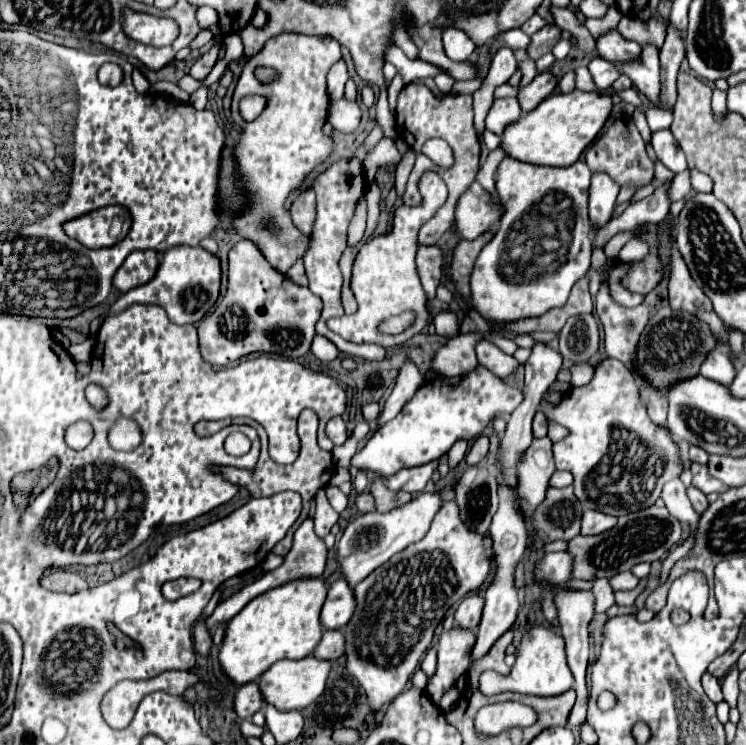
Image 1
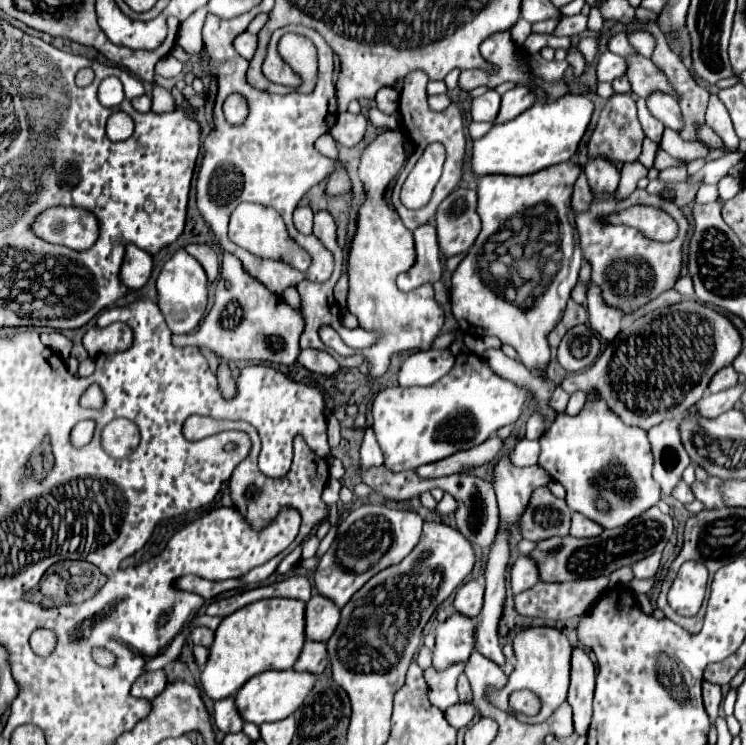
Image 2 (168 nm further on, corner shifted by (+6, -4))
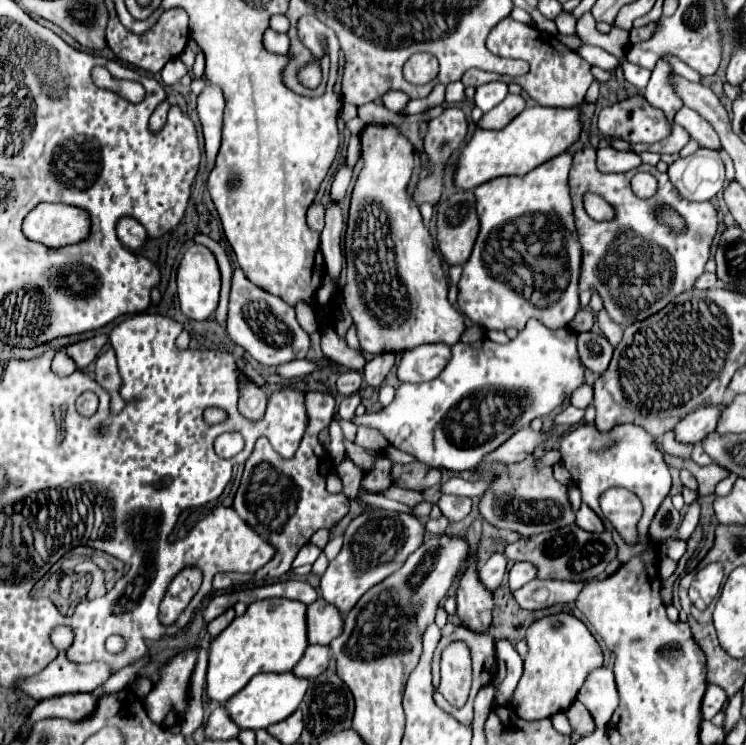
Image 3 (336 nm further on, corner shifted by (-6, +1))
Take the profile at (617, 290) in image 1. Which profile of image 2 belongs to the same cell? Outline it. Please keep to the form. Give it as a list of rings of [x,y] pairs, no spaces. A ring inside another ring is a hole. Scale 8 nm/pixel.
[[[592,285],[588,289],[588,315],[590,315],[590,327],[606,341],[612,341],[616,333],[620,331],[620,321],[624,317],[622,309],[616,309],[614,305],[606,305],[606,301],[600,297],[600,287]]]

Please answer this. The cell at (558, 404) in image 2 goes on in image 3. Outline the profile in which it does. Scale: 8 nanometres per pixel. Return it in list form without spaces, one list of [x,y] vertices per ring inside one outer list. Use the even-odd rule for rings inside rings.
[[[588,372],[588,378],[586,378],[586,384],[582,384],[570,398],[570,404],[572,406],[578,406],[578,408],[586,408],[588,404],[592,404],[594,400],[594,392],[592,392],[592,382],[594,382],[594,374]]]

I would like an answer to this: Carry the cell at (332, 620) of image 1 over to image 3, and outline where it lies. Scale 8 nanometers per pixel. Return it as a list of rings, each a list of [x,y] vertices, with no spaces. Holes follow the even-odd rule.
[[[316,600],[314,604],[308,606],[306,610],[306,632],[308,632],[308,644],[320,644],[328,646],[334,638],[342,634],[344,620],[340,612],[332,606],[326,604],[324,600]]]

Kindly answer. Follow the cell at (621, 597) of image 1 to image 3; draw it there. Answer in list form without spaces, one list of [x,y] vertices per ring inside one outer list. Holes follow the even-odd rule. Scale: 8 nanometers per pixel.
[[[610,668],[594,670],[578,692],[578,700],[590,710],[594,716],[596,728],[606,728],[614,710],[618,708],[618,690],[614,682],[614,674]]]

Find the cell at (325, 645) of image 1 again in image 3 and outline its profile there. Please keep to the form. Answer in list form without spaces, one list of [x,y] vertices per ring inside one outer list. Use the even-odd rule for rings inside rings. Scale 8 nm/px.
[[[308,646],[292,674],[298,678],[316,678],[328,668],[328,660],[330,660],[328,646]]]

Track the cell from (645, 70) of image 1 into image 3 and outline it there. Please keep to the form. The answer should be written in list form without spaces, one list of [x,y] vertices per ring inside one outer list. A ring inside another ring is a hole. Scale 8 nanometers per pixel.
[[[682,106],[676,116],[674,116],[674,122],[682,128],[688,130],[688,134],[704,148],[710,148],[710,150],[720,150],[722,144],[720,144],[720,138],[716,136],[716,130],[712,128],[712,124],[708,124],[708,120],[704,120],[696,110],[688,108],[688,106]]]

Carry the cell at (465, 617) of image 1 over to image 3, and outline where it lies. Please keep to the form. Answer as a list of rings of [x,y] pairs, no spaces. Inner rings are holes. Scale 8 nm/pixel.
[[[492,554],[490,560],[480,568],[480,580],[488,590],[496,590],[502,582],[502,576],[506,572],[508,558],[504,554]]]

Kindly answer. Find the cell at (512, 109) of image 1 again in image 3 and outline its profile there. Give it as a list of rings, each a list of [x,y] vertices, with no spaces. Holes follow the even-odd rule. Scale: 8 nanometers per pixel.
[[[488,82],[488,84],[482,84],[476,88],[474,100],[482,112],[488,112],[496,104],[500,104],[506,96],[508,96],[508,86],[504,82]]]

